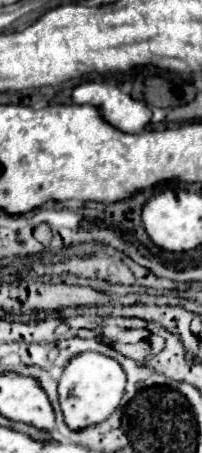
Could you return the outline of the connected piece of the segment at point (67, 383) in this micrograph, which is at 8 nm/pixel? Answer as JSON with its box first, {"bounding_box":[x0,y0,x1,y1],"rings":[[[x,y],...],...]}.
{"bounding_box":[59,350,125,430],"rings":[[[87,350],[77,354],[65,366],[59,380],[59,404],[65,414],[65,422],[71,430],[81,430],[85,426],[95,426],[107,420],[119,406],[125,390],[125,372],[115,358]]]}

